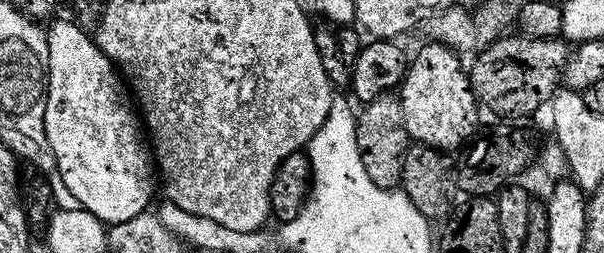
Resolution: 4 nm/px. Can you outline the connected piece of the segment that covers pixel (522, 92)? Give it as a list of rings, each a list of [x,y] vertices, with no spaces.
[[[521,32],[513,33],[503,33],[483,45],[477,51],[478,59],[471,66],[469,63],[468,77],[479,107],[486,109],[487,106],[492,113],[503,114],[506,118],[522,118],[525,114],[536,113],[542,105],[543,109],[553,99],[566,73],[572,46],[562,36],[529,38]]]

